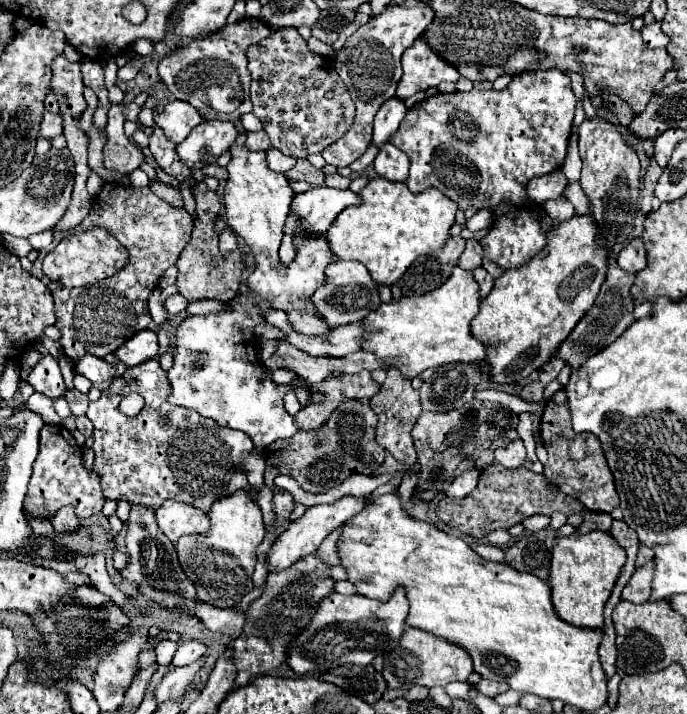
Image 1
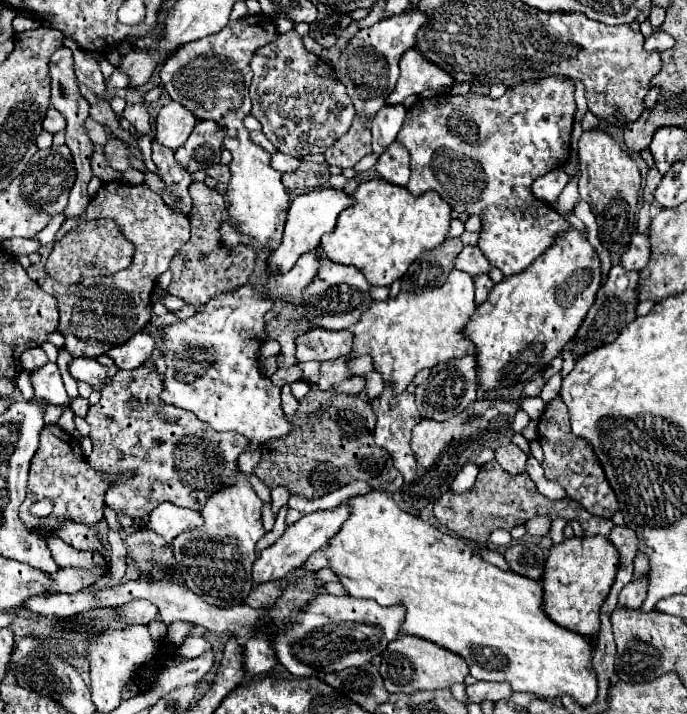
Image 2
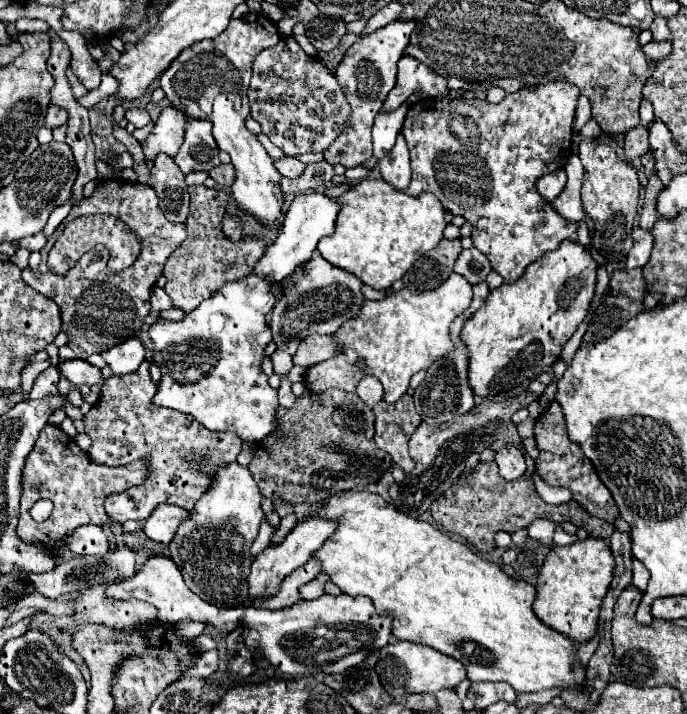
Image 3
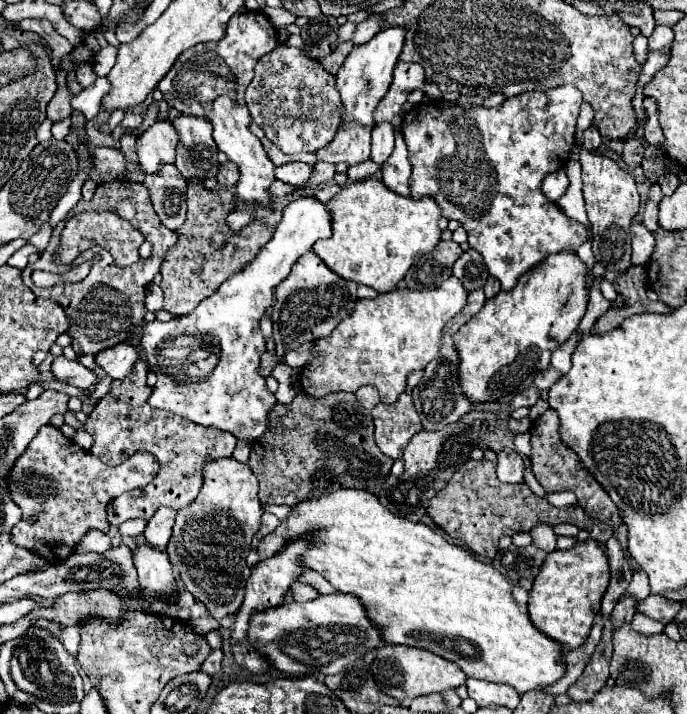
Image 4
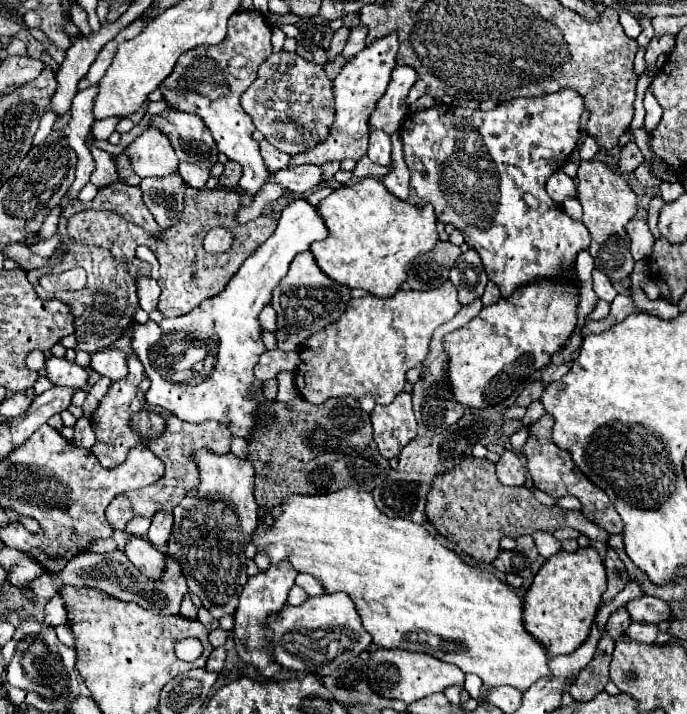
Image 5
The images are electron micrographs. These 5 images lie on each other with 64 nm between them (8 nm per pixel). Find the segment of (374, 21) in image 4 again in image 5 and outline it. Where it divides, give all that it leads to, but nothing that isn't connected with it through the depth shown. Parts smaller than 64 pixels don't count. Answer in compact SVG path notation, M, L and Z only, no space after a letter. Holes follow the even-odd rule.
M356 26L356 28L352 28L350 38L348 38L348 44L346 44L346 48L342 50L344 58L346 58L346 60L350 60L352 56L356 56L356 54L364 48L364 40L366 40L364 26Z

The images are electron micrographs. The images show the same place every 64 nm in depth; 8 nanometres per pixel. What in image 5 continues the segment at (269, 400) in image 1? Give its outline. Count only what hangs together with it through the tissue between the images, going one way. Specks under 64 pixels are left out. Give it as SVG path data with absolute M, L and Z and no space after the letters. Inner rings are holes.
M304 198L294 200L282 210L276 232L240 266L220 294L206 298L184 316L138 324L132 348L142 360L146 376L152 380L146 402L164 408L186 422L200 424L216 420L228 426L234 436L248 438L252 426L256 426L256 410L260 402L266 400L262 382L254 376L254 366L266 350L260 340L260 310L270 304L272 290L288 272L292 258L326 236L328 228L320 220L318 208ZM180 332L192 340L170 340L180 338ZM174 354L182 354L182 360L164 362L164 356ZM174 370L192 370L192 374L174 374Z

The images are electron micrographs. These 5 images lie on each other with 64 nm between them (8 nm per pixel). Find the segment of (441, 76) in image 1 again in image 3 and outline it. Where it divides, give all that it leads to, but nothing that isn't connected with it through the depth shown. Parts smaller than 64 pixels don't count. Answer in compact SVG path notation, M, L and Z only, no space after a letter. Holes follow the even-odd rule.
M406 54L398 62L398 80L394 90L388 94L382 110L396 110L414 92L426 92L432 98L442 98L448 96L448 82L446 78L440 78L440 74L428 70L428 66L424 66L420 60Z

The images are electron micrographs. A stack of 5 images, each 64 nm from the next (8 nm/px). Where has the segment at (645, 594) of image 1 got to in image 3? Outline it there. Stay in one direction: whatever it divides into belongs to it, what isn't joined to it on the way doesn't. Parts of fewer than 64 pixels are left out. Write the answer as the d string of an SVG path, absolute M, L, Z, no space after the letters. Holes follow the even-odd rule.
M628 586L628 588L620 594L620 598L616 600L614 612L616 612L616 614L624 614L624 616L634 616L642 596L644 596L644 594L642 594L636 586Z

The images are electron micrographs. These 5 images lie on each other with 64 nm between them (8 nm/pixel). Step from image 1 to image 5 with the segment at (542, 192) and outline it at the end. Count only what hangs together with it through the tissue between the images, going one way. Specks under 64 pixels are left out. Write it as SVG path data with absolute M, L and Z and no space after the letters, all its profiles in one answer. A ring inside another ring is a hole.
M558 170L556 174L552 174L552 178L548 178L546 190L548 190L548 196L554 202L562 204L568 196L572 196L576 192L576 184L574 184L574 180L568 174L564 174L562 170Z

